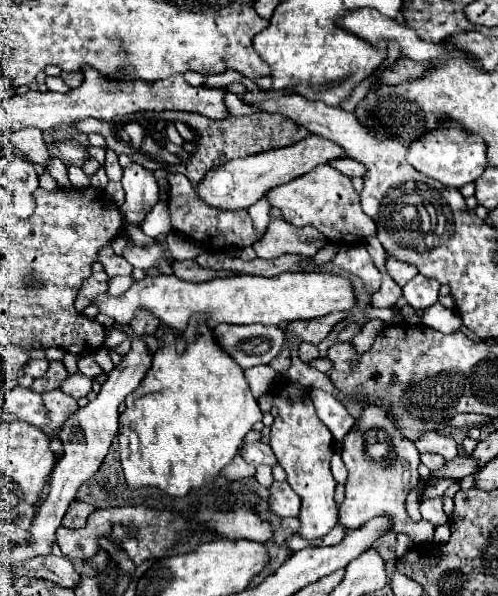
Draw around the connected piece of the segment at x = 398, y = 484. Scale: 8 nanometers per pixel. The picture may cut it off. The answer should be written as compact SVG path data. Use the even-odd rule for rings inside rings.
M367 405L361 411L355 427L343 439L341 457L345 467L349 469L349 479L345 483L345 501L339 507L339 521L349 531L361 527L373 517L389 517L393 533L407 533L413 543L433 541L435 527L429 521L415 523L405 511L405 497L419 483L419 451L415 449L413 441L403 437L403 433L395 427L395 423L385 415L381 407ZM369 451L377 451L379 455L373 459Z

